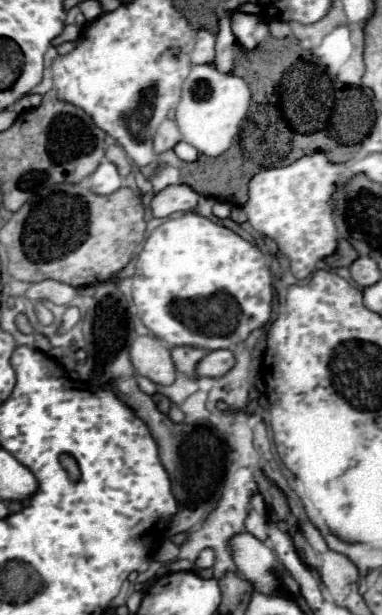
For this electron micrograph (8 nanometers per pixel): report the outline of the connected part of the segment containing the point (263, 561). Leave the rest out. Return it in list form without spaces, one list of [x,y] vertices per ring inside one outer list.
[[[241,531],[229,539],[229,551],[241,575],[253,581],[259,591],[269,593],[277,589],[279,579],[273,575],[275,553],[263,541],[247,531]]]

